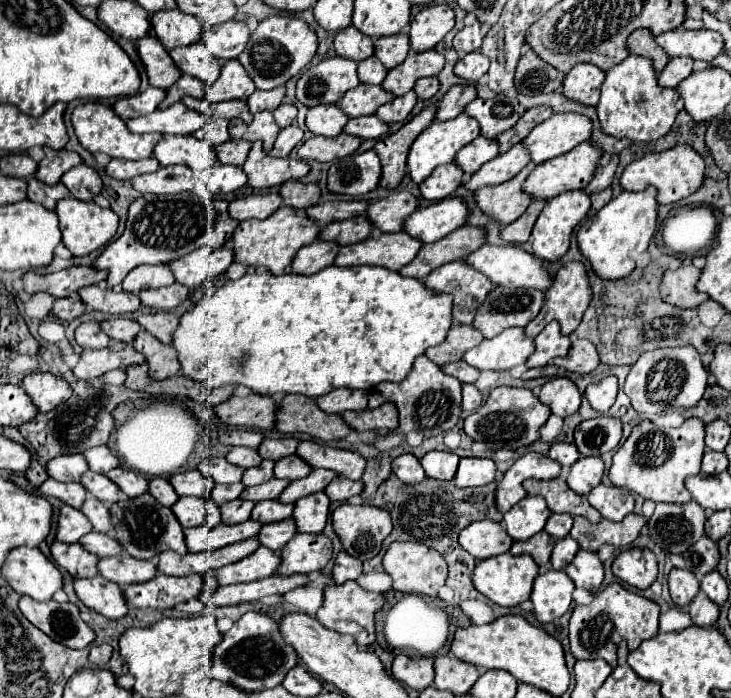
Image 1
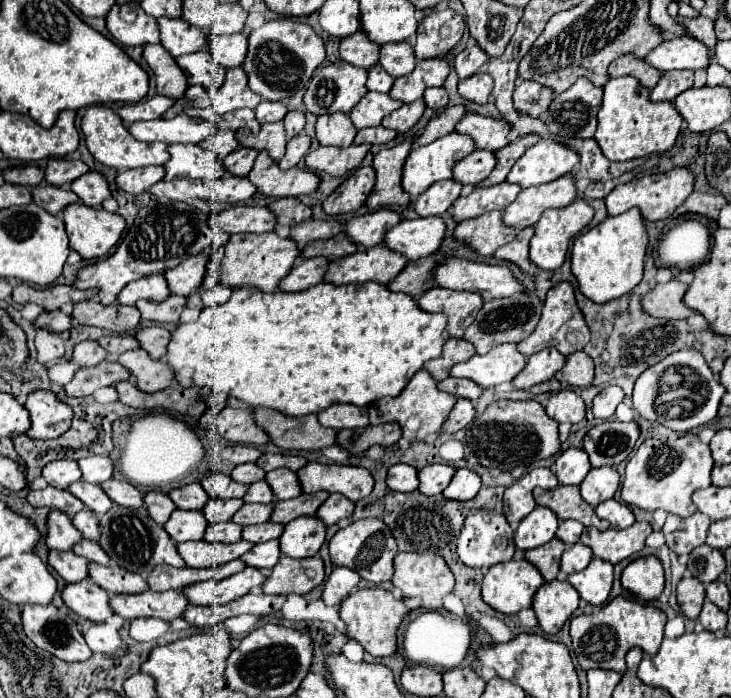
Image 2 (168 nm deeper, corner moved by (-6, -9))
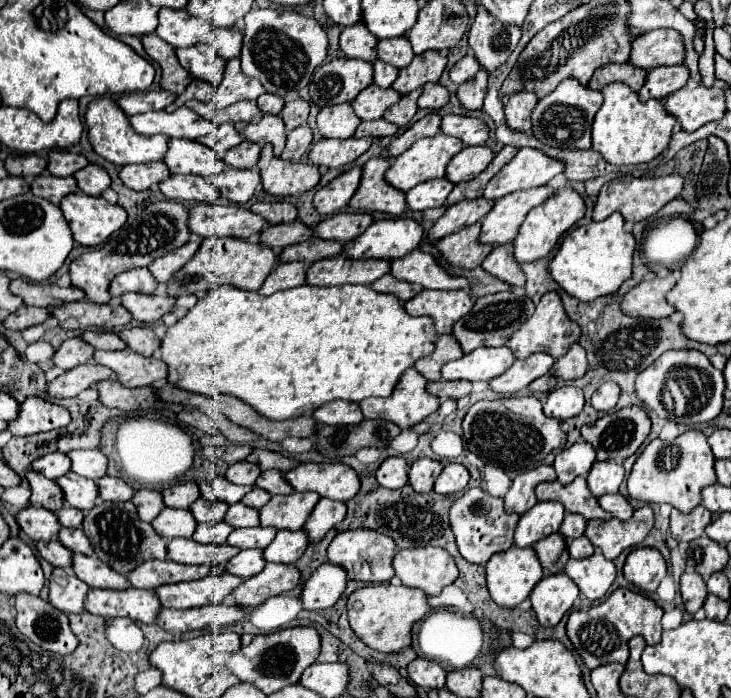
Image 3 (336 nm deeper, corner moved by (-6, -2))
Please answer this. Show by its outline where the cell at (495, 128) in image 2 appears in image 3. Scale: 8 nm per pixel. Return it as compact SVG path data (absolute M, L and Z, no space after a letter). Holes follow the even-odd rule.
M448 114L442 118L440 130L448 136L460 138L464 146L482 146L488 140L488 124L480 118L472 116L458 116L458 114Z

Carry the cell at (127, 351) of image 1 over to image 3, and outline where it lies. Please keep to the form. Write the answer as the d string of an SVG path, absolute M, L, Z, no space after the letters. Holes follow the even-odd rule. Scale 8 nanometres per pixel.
M94 362L80 364L78 368L72 368L66 374L52 380L48 384L48 394L52 398L72 398L72 396L78 396L82 390L98 384L100 380L106 380L112 376L114 376L112 368L104 368L102 364L94 364Z

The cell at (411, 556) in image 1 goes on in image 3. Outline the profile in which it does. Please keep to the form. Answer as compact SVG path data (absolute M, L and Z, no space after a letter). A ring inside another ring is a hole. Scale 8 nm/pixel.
M410 548L398 550L394 556L396 576L404 586L420 588L428 596L438 596L444 586L452 584L458 568L444 548Z

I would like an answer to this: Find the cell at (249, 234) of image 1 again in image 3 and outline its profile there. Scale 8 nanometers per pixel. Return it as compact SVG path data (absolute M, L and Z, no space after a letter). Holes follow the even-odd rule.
M212 238L200 244L196 256L184 268L180 268L180 272L176 272L176 276L166 286L168 294L174 298L184 294L198 294L224 284L232 284L246 290L260 290L276 264L278 264L276 252L264 244L240 238Z

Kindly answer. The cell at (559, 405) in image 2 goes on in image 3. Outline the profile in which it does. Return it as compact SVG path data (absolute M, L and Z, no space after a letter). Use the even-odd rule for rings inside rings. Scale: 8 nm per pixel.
M562 386L552 390L544 400L544 412L558 420L568 420L578 416L584 408L584 394L580 388Z

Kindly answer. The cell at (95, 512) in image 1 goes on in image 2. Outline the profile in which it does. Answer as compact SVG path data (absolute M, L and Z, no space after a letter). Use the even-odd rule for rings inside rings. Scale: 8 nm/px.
M84 509L84 511L76 513L72 517L72 525L82 533L82 537L92 539L92 541L98 541L98 537L100 537L98 519L96 519L96 515L90 509Z

